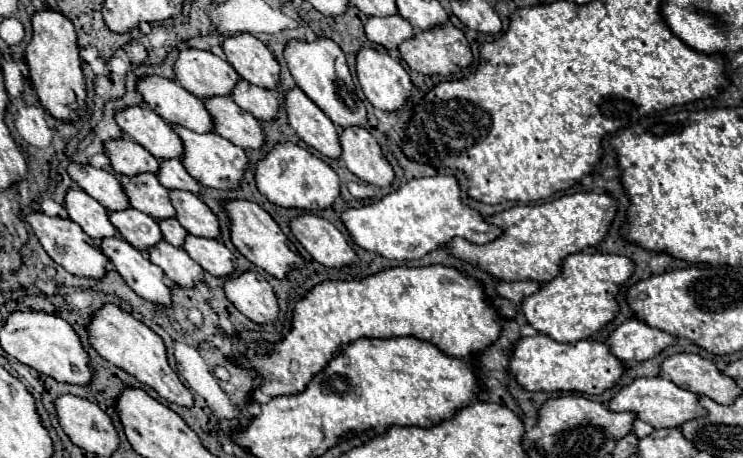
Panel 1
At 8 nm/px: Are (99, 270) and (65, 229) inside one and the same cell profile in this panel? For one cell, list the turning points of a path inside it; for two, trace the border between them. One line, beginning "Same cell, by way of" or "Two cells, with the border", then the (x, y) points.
Same cell, by way of (77, 248)

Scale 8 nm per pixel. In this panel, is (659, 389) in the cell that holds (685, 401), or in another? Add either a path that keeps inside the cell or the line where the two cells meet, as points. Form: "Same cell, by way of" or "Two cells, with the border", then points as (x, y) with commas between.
Same cell, by way of (674, 391)

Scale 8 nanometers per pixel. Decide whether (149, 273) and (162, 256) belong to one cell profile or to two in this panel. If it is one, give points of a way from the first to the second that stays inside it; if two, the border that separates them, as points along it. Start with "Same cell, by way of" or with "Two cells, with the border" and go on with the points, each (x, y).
Two cells, with the border (144, 253), (153, 264), (156, 264), (163, 270), (167, 282), (169, 282)

